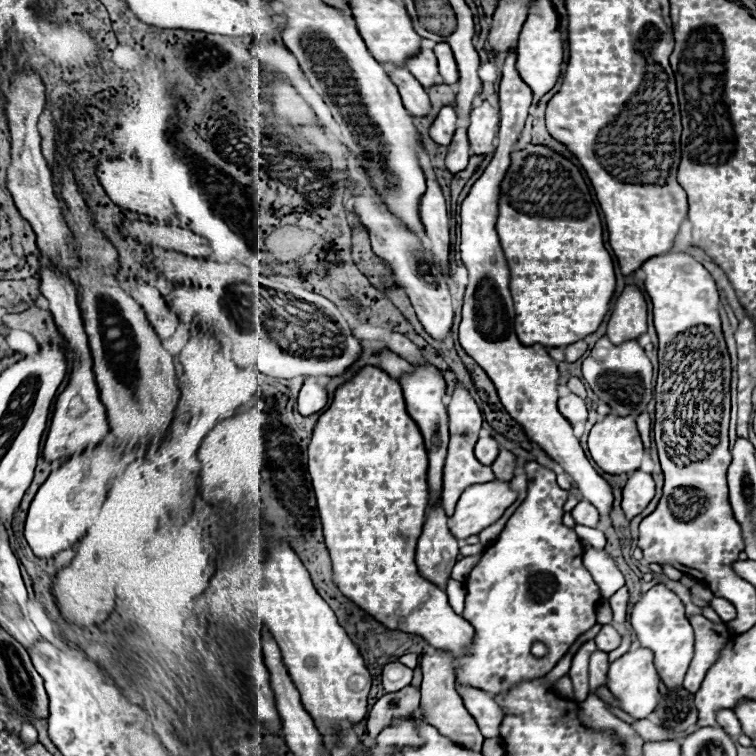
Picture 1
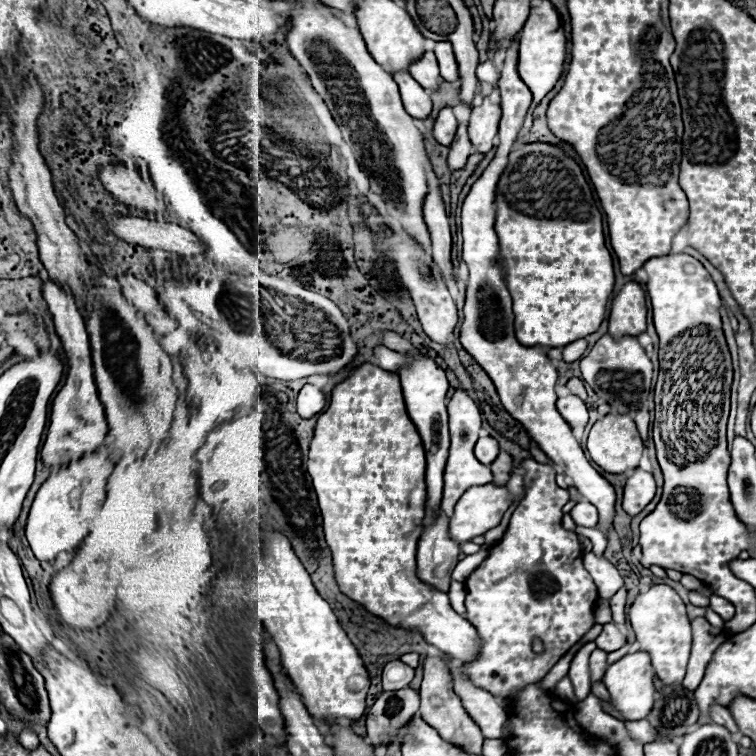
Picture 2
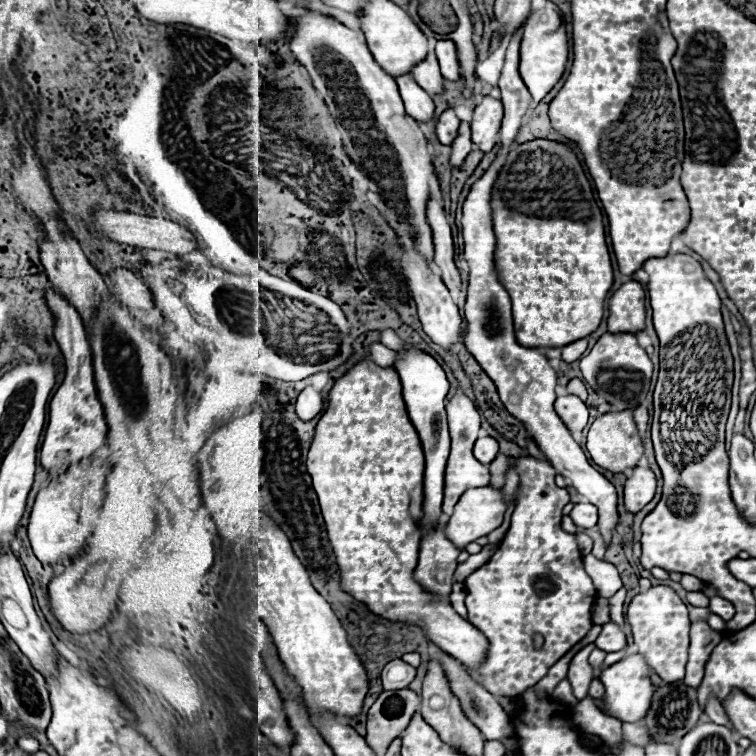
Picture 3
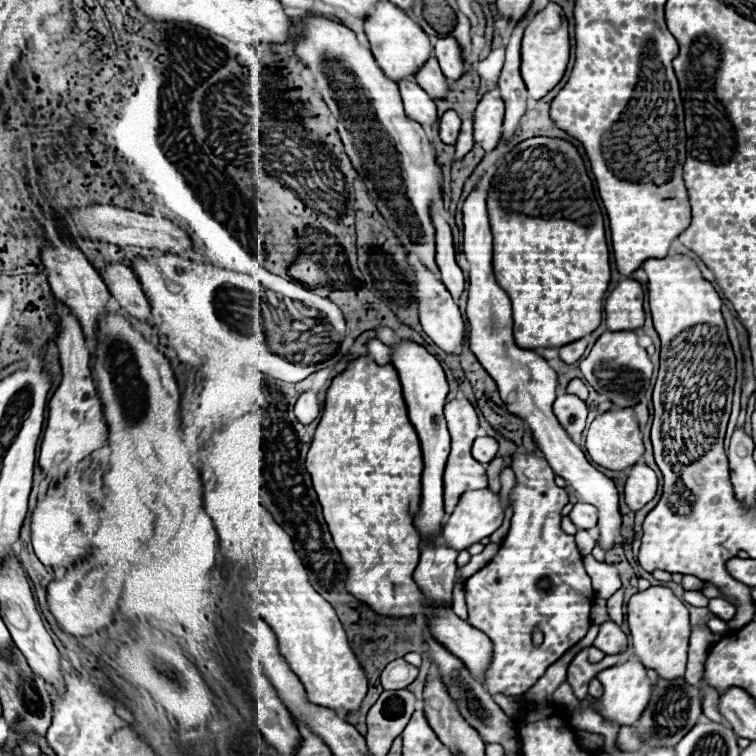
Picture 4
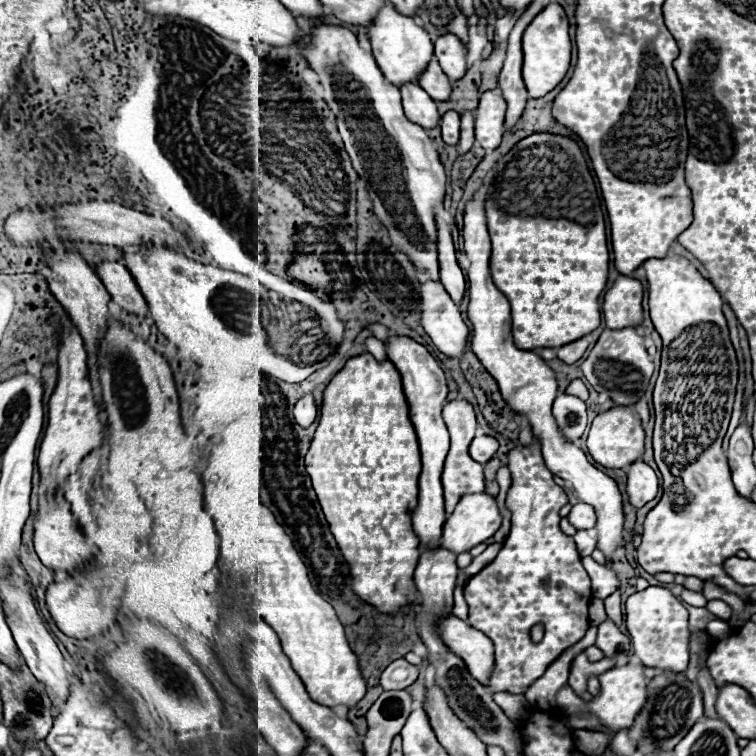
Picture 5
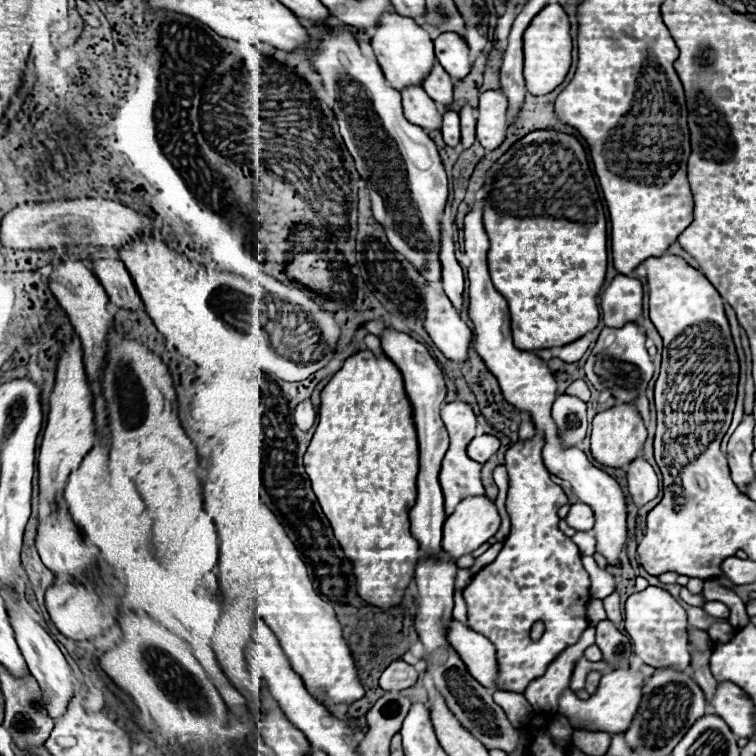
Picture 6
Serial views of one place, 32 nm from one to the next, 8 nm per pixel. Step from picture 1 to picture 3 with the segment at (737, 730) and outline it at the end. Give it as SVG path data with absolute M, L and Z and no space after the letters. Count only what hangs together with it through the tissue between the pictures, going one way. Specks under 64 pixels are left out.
M710 698L708 706L706 706L706 716L708 716L712 722L716 722L716 724L722 724L722 726L728 726L730 730L734 730L734 726L732 726L730 718L726 716L726 712L724 712L722 704L718 704L718 700L716 700L716 698Z

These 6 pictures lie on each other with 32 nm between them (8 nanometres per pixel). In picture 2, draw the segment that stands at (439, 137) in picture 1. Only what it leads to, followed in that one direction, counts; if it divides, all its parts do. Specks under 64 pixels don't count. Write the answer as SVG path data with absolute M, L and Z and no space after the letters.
M442 108L442 112L438 114L438 118L434 122L432 136L436 138L438 144L450 146L454 134L456 134L456 128L458 128L458 122L456 122L456 116L454 116L452 108Z

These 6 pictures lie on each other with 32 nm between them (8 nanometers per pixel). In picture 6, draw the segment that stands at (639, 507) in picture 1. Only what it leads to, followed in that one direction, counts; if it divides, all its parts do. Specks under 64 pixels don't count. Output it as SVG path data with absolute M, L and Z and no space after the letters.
M642 456L628 468L628 494L636 506L644 506L658 496L658 476Z

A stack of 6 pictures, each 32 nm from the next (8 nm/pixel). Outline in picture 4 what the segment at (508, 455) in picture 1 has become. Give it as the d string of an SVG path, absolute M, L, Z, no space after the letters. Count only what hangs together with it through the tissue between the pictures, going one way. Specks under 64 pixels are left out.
M496 456L490 464L488 464L488 468L486 468L486 472L488 472L488 488L492 490L492 492L498 492L500 490L500 472L506 468L506 460L502 458L502 456Z

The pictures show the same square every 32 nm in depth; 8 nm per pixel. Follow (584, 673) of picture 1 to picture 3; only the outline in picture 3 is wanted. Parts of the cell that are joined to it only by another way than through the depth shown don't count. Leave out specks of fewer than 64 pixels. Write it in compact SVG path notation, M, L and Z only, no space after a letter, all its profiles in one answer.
M588 644L588 646L584 646L580 652L582 652L582 656L580 656L580 652L574 656L574 660L572 660L572 664L570 664L570 670L568 670L568 680L570 680L570 684L572 684L572 688L574 688L574 696L578 698L578 700L582 700L582 698L586 698L588 696L588 686L593 678L592 666L588 664L588 656L590 656L590 652L594 650L596 646L594 644Z

